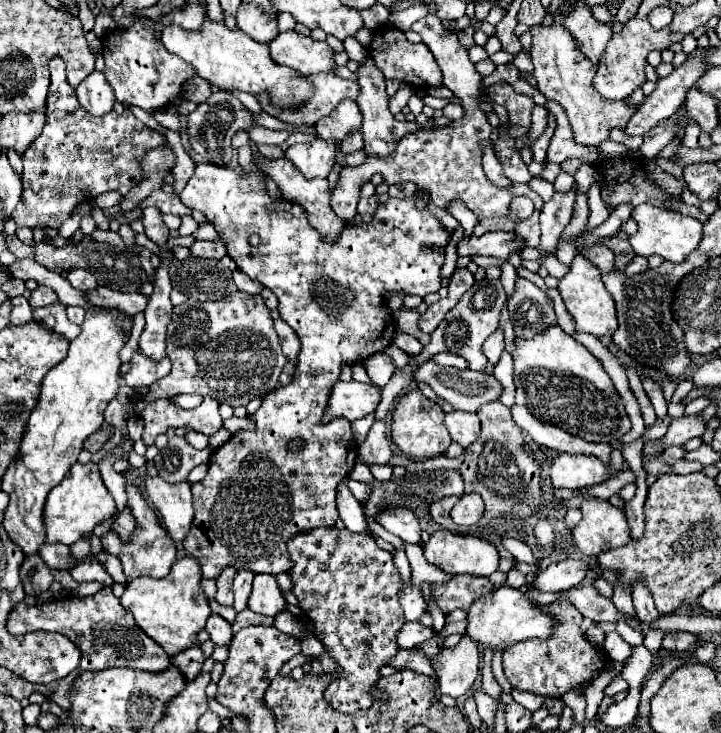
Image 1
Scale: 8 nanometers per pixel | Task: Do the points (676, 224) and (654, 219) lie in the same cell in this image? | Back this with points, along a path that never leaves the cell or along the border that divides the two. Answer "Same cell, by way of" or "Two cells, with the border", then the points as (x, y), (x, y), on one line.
Same cell, by way of (664, 225)

